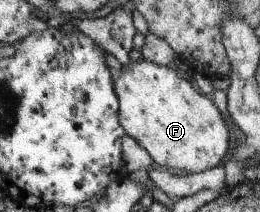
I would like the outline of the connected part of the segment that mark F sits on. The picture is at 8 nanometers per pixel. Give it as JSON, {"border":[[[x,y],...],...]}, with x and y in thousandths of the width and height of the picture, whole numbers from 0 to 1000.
{"border":[[[531,278],[515,297],[492,292],[488,311],[465,311],[446,354],[435,354],[438,382],[438,439],[454,481],[454,580],[473,608],[473,623],[512,651],[512,670],[523,665],[546,698],[558,703],[573,741],[592,769],[623,788],[638,788],[650,807],[669,807],[673,816],[700,821],[750,821],[792,807],[796,797],[815,797],[850,778],[862,778],[865,736],[873,731],[881,613],[858,561],[862,533],[838,524],[827,505],[808,453],[765,443],[742,410],[735,410],[735,387],[727,368],[696,354],[662,307],[646,311],[596,311],[592,302],[573,302],[550,278]]]}

